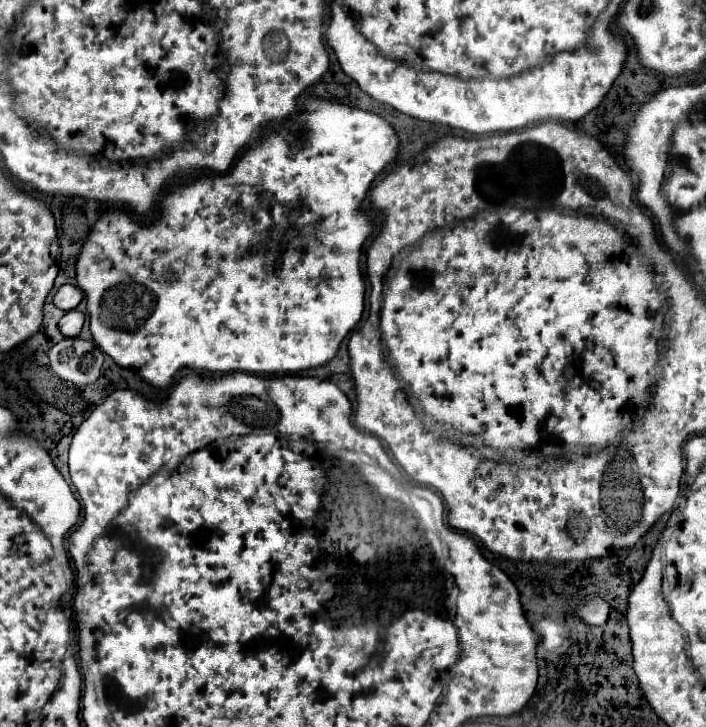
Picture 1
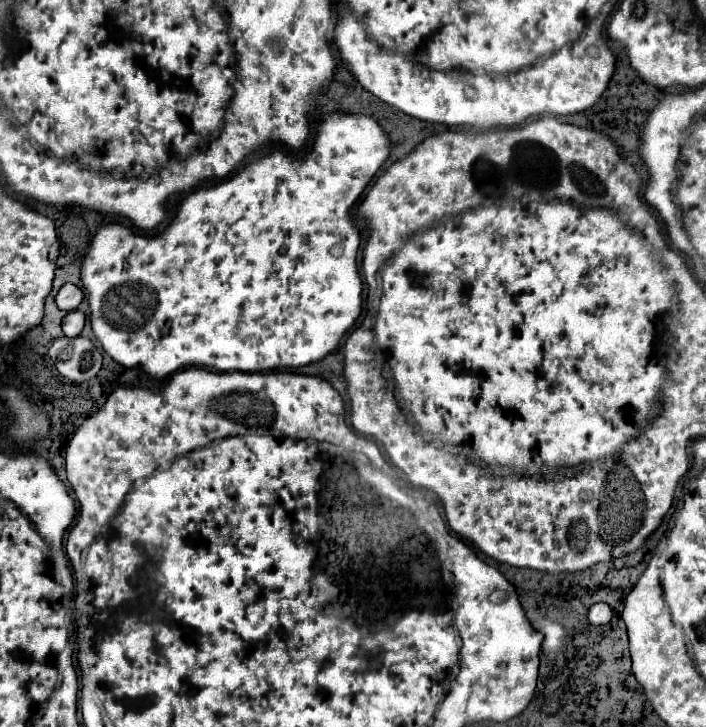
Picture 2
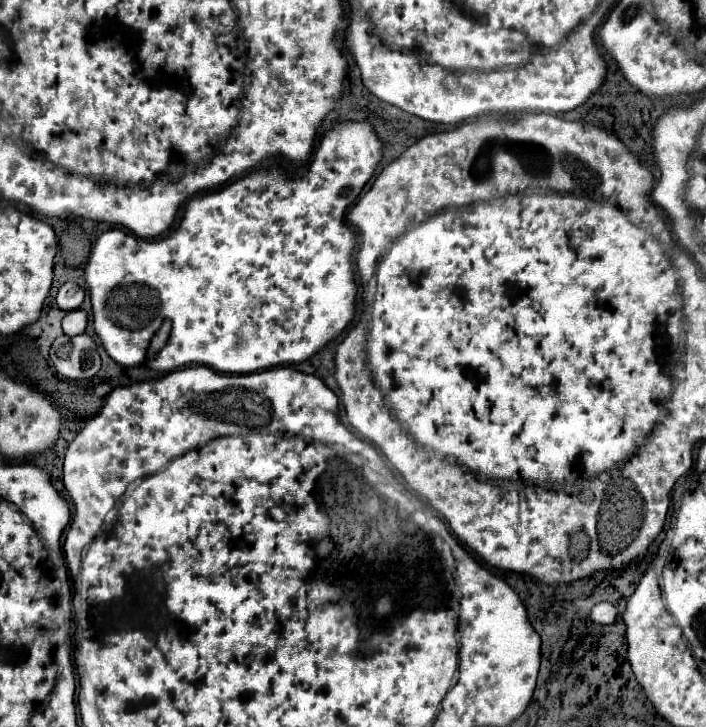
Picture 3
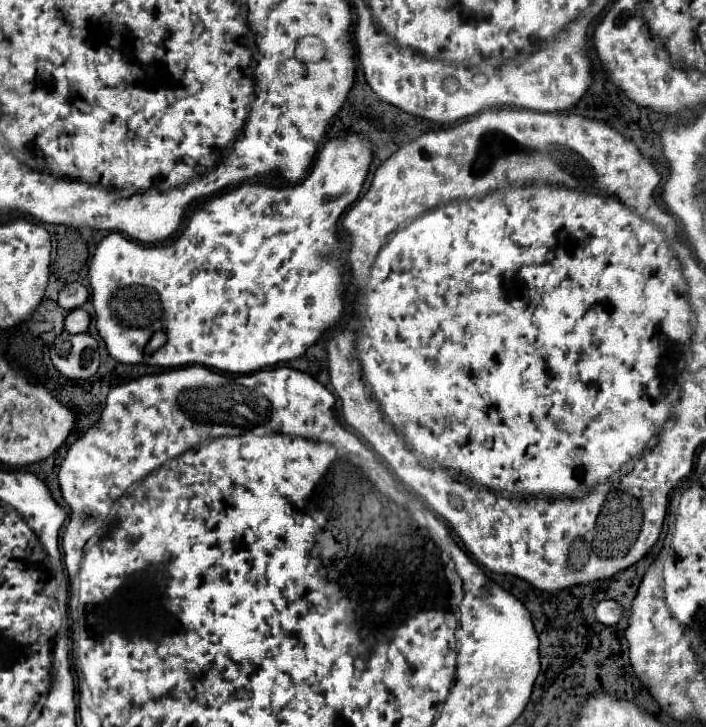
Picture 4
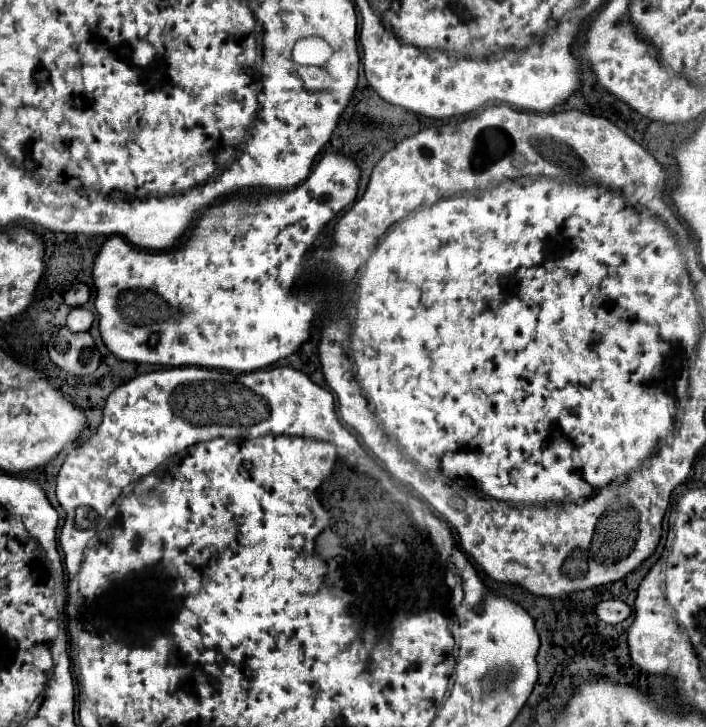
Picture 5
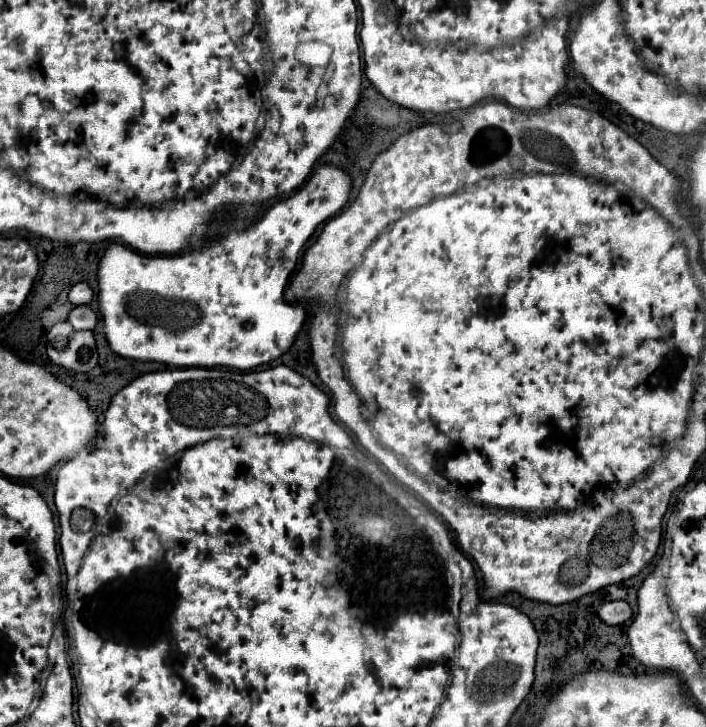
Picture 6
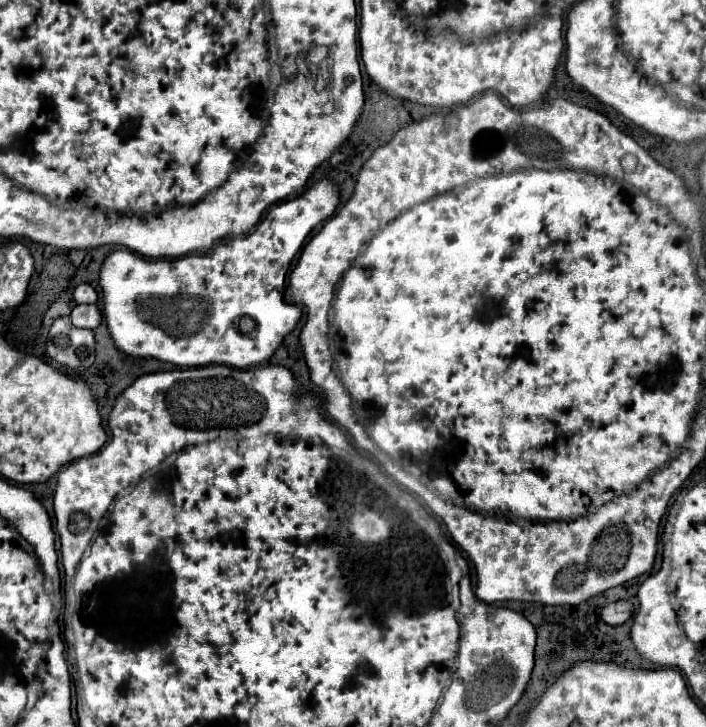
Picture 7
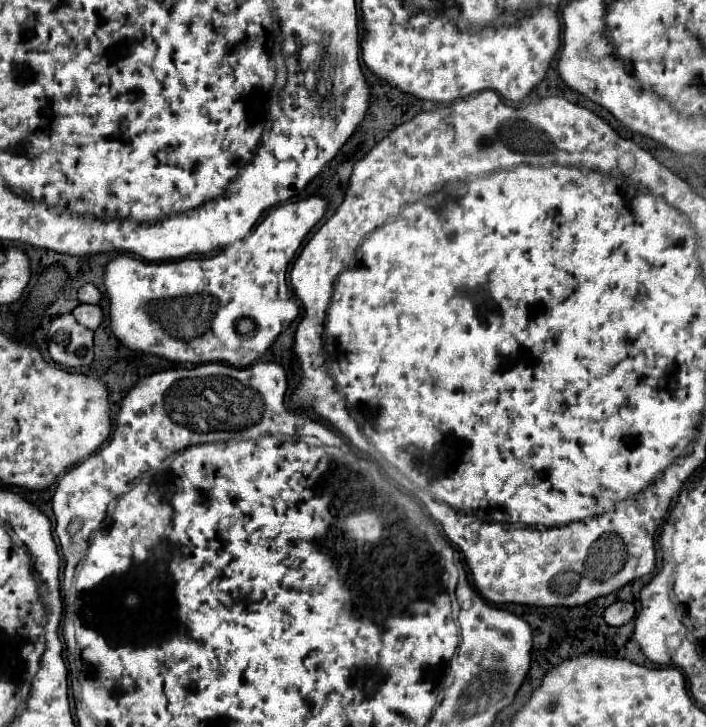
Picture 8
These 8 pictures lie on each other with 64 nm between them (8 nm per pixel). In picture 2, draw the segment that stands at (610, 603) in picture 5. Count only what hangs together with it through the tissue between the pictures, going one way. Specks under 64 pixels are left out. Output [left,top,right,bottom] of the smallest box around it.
[588,604,612,624]

